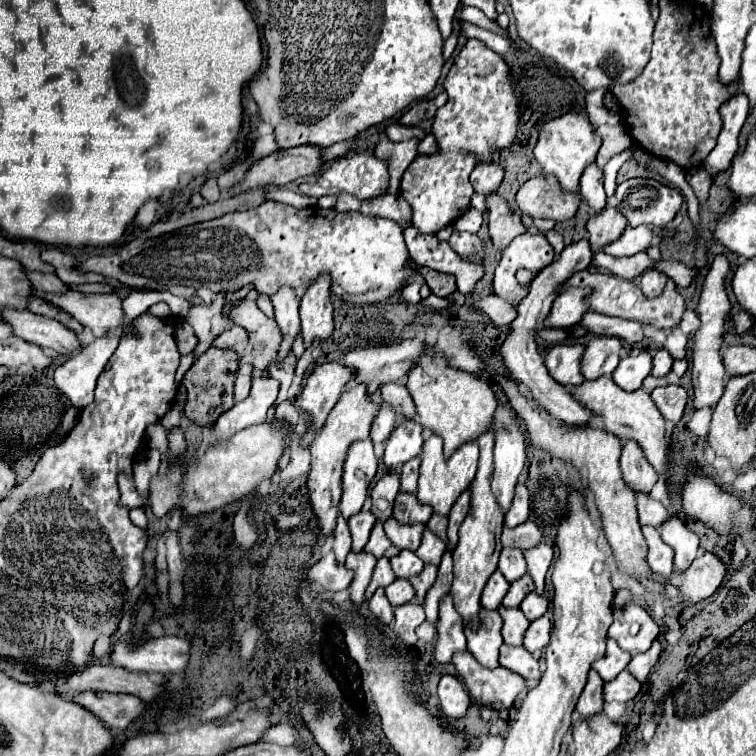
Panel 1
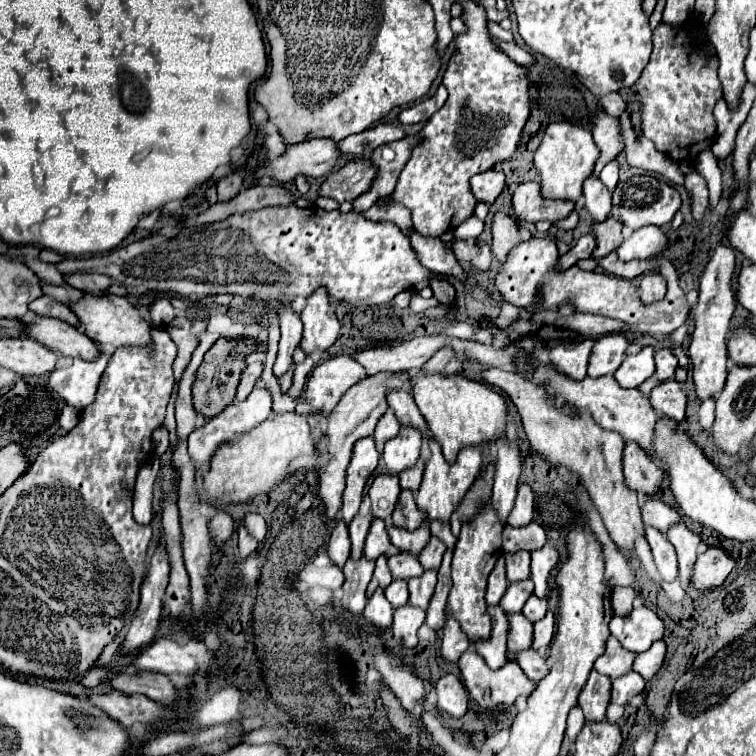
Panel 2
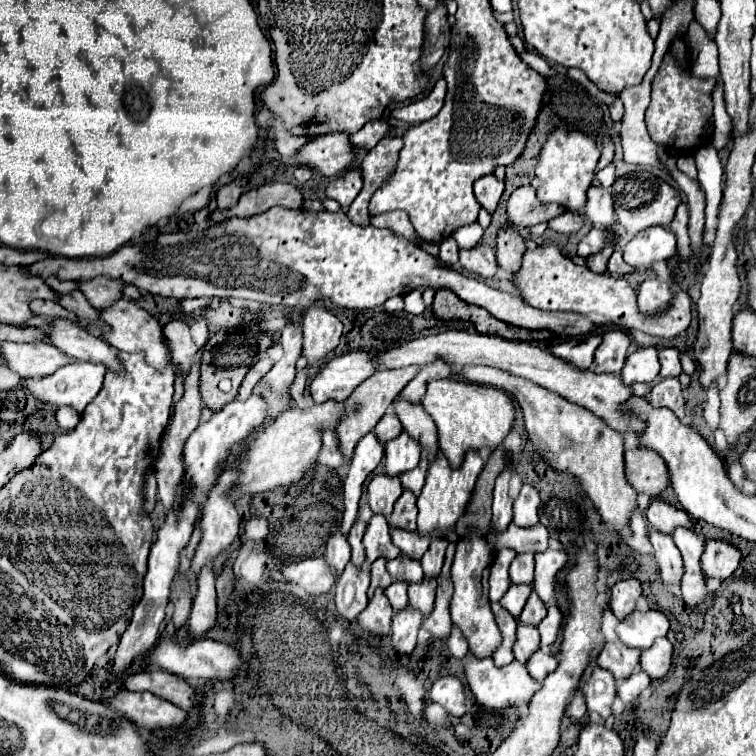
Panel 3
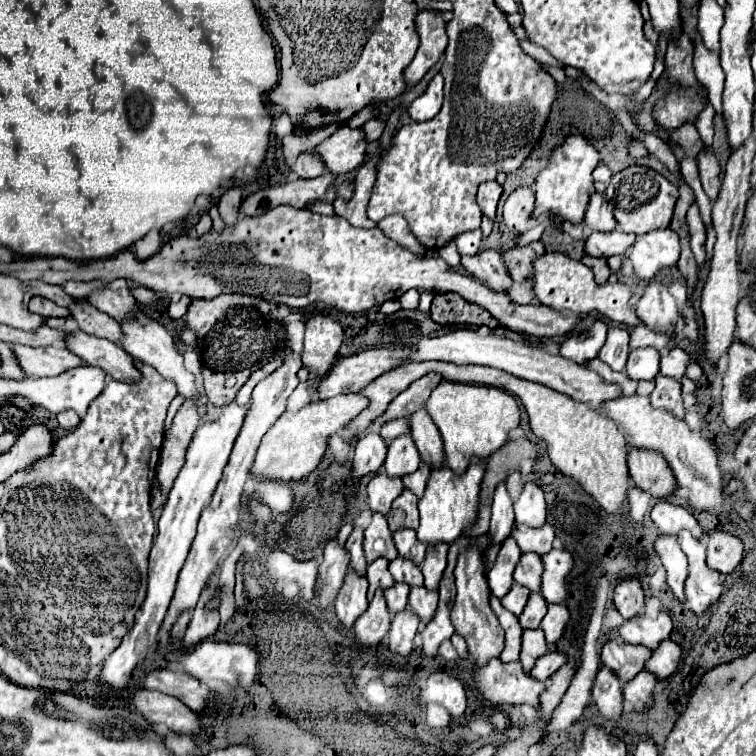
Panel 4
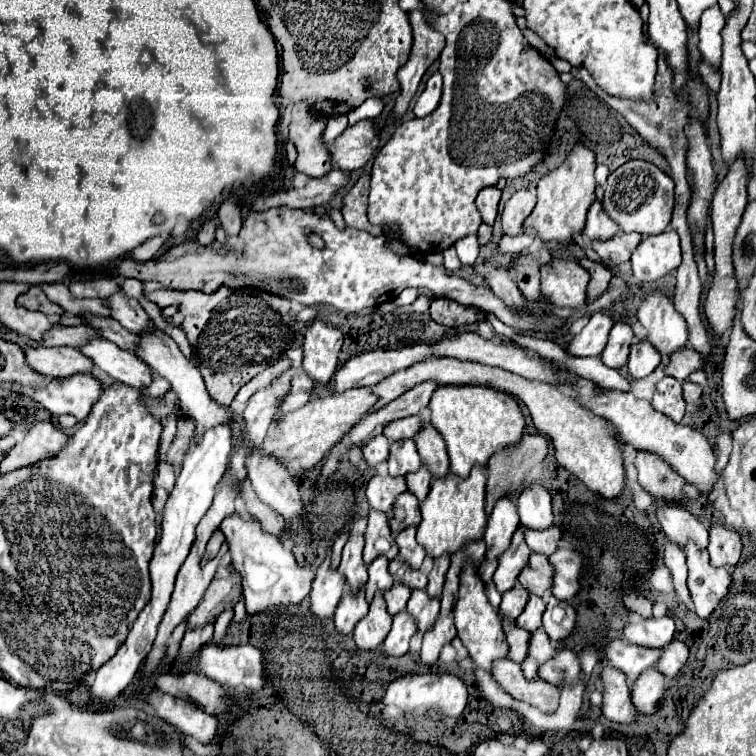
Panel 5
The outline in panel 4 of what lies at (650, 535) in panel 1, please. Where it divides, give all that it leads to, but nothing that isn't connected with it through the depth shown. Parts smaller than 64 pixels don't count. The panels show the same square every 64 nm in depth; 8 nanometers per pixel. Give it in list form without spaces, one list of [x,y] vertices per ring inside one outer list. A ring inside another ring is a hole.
[[[658,536],[656,542],[654,542],[654,548],[666,568],[666,574],[668,574],[668,586],[672,588],[672,592],[676,594],[676,598],[680,602],[686,602],[684,598],[684,578],[688,576],[688,564],[686,564],[686,558],[684,558],[684,552],[676,540],[676,536]]]

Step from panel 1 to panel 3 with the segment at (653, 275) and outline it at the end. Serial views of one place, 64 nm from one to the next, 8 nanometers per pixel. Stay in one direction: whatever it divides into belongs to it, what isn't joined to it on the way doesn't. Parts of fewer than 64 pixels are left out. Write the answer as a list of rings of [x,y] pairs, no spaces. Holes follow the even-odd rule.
[[[652,278],[652,280],[644,280],[638,292],[638,308],[642,314],[648,316],[656,316],[664,310],[668,310],[668,306],[672,306],[672,294],[668,290],[668,284]]]

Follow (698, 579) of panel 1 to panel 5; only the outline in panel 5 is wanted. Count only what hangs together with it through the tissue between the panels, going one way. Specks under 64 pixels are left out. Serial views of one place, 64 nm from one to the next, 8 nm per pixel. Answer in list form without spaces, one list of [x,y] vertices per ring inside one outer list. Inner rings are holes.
[[[722,524],[710,526],[710,564],[712,566],[734,566],[742,552],[742,538],[738,532],[724,528]]]

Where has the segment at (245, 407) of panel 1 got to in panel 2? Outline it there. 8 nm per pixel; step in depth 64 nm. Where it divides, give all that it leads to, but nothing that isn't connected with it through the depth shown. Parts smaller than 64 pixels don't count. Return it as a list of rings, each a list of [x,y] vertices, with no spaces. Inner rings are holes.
[[[256,386],[252,390],[252,394],[244,400],[244,402],[234,402],[232,406],[226,406],[216,418],[206,420],[204,426],[196,428],[190,436],[188,436],[188,454],[194,460],[194,468],[196,468],[196,476],[202,478],[204,470],[208,470],[208,462],[212,460],[212,454],[216,452],[216,446],[220,446],[220,442],[228,442],[232,438],[240,438],[240,434],[256,428],[260,422],[264,422],[272,412],[272,398],[268,394],[266,388]]]

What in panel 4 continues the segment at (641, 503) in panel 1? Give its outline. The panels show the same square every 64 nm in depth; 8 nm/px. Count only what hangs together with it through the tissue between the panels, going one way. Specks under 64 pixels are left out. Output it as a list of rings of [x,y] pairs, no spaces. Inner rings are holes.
[[[658,500],[656,506],[652,508],[652,520],[656,524],[656,528],[660,530],[660,534],[670,534],[670,536],[678,536],[680,530],[688,530],[692,532],[692,536],[696,536],[698,540],[702,540],[704,530],[698,524],[698,520],[682,506]]]

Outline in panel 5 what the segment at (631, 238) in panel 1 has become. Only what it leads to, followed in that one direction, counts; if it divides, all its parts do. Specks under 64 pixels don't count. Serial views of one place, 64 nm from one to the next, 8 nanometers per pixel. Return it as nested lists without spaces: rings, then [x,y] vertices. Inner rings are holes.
[[[674,230],[648,236],[632,254],[632,272],[640,282],[660,280],[680,266],[680,240]]]

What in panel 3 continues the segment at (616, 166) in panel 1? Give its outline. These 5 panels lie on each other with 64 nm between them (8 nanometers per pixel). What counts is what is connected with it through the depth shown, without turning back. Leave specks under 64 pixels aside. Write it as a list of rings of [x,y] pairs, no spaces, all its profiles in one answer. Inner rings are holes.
[[[608,164],[606,168],[602,168],[602,170],[598,170],[596,172],[596,178],[600,180],[600,184],[604,186],[604,188],[610,188],[612,186],[612,182],[614,182],[614,166],[612,164]]]

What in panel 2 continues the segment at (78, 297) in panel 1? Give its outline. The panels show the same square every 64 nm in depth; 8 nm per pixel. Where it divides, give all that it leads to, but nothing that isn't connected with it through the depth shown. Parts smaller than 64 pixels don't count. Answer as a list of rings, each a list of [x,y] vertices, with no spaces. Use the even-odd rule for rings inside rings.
[[[108,294],[104,298],[94,298],[94,296],[84,296],[76,306],[70,306],[80,322],[86,326],[86,334],[100,342],[104,348],[120,348],[120,346],[148,346],[152,342],[152,322],[142,316],[142,312],[132,306],[126,298]]]

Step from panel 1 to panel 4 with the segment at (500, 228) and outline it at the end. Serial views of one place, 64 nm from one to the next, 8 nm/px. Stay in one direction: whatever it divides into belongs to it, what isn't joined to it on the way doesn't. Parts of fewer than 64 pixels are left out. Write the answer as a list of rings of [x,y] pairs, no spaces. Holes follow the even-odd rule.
[[[534,242],[530,246],[524,248],[510,248],[504,252],[504,260],[506,260],[506,268],[514,280],[516,288],[522,288],[526,292],[532,292],[532,270],[534,270],[534,260],[544,256],[544,244],[542,242]]]

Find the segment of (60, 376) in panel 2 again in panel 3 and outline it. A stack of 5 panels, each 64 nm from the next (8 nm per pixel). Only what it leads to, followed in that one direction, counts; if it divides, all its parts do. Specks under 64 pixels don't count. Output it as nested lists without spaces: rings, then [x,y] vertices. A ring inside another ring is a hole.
[[[72,362],[64,368],[58,368],[54,374],[44,376],[40,380],[32,380],[32,378],[20,378],[18,386],[24,386],[26,390],[32,390],[32,394],[36,398],[40,398],[42,402],[48,402],[56,408],[62,406],[70,406],[74,408],[78,414],[84,412],[84,408],[96,398],[96,394],[102,388],[104,382],[104,374],[106,374],[106,366],[102,364],[90,364],[90,362]]]

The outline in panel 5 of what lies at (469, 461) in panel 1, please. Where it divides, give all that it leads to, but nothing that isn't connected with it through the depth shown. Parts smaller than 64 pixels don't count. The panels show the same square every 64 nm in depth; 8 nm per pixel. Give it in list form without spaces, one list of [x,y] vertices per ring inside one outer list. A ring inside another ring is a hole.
[[[474,466],[470,478],[466,480],[458,478],[456,474],[448,474],[446,478],[432,480],[430,494],[420,504],[422,522],[416,534],[416,540],[424,546],[428,558],[456,554],[456,550],[460,550],[464,542],[476,542],[476,538],[480,540],[484,538],[488,518],[482,508],[482,496],[486,496],[486,472],[480,466]]]

